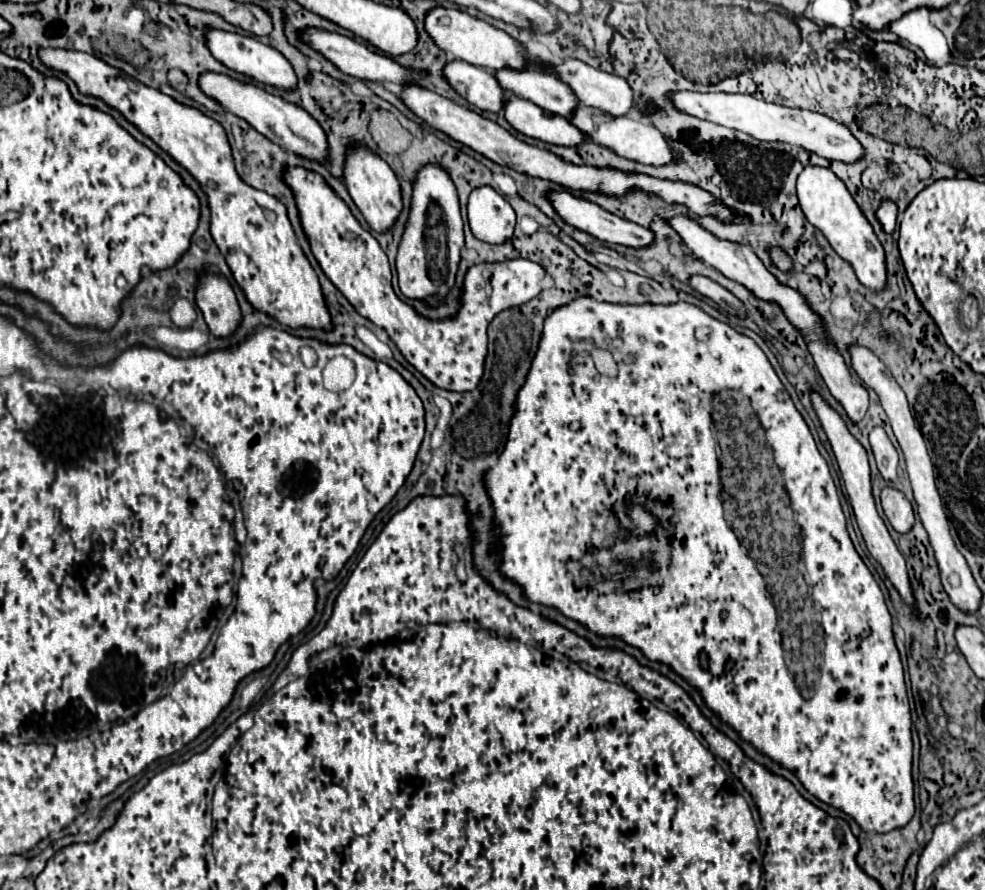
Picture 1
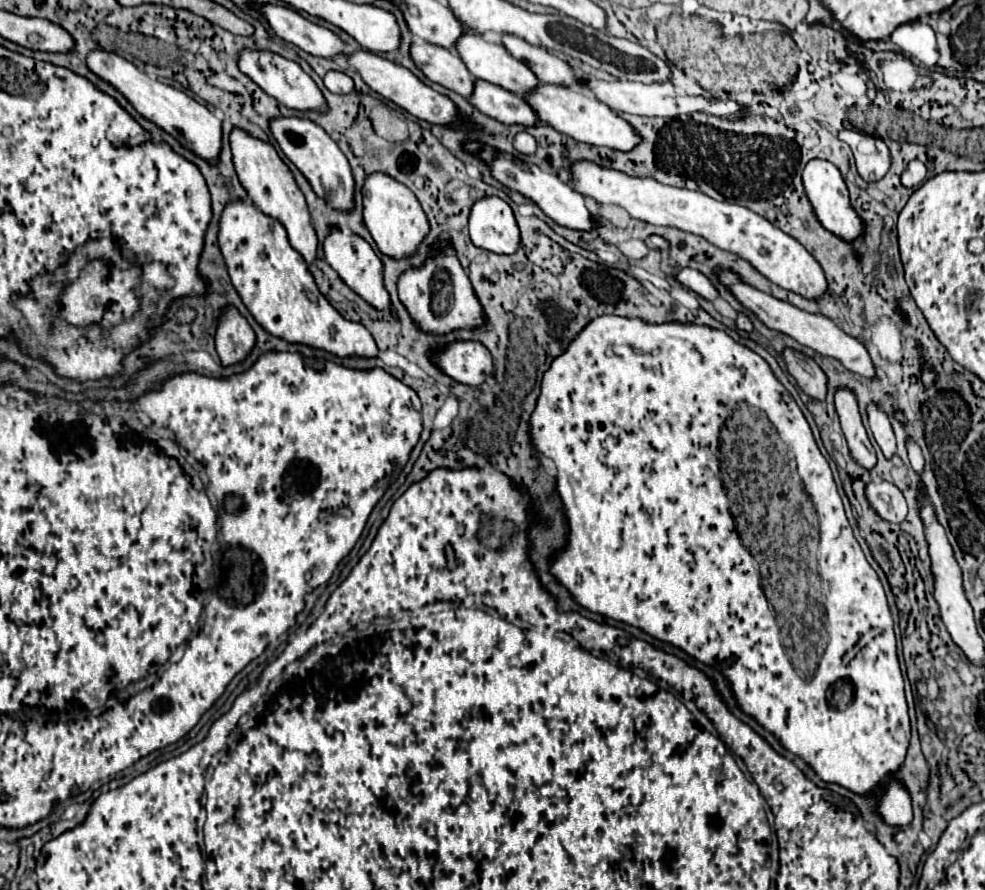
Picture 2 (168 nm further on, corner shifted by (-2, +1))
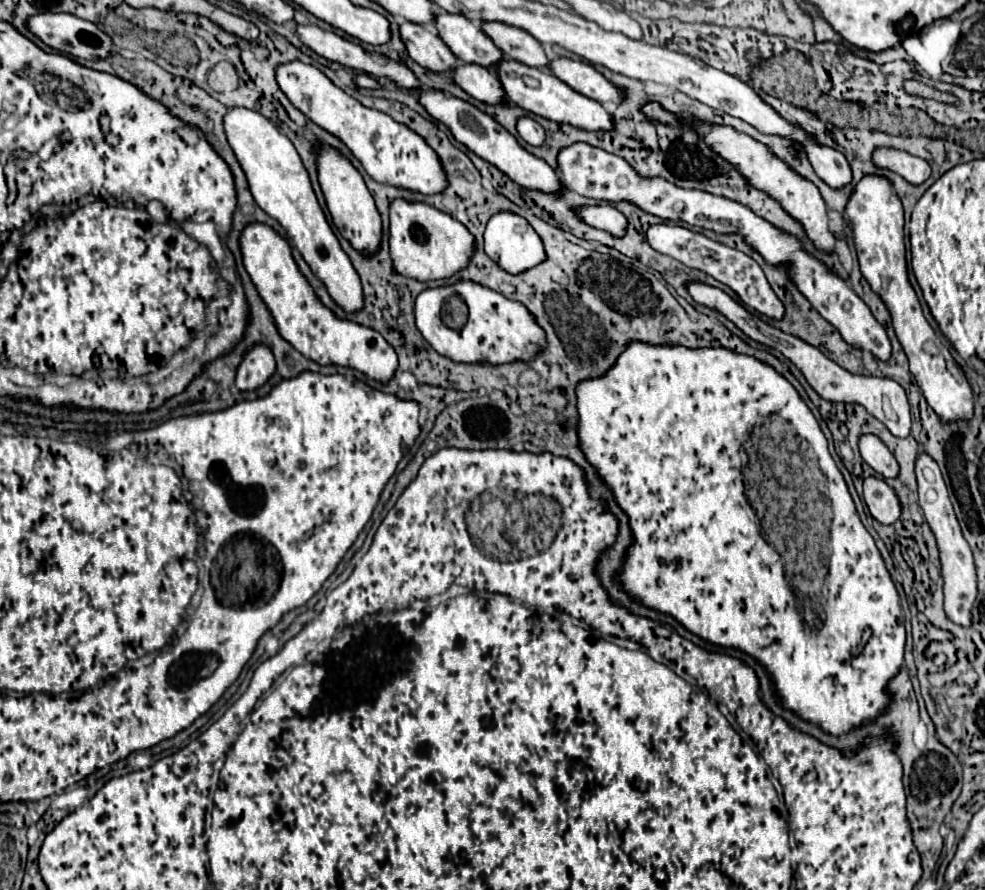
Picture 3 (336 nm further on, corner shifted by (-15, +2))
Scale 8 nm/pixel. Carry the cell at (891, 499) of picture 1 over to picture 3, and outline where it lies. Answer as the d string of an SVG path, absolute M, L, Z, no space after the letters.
M865 478L863 482L863 500L875 520L881 524L893 524L901 512L901 500L895 488L891 488L883 478Z

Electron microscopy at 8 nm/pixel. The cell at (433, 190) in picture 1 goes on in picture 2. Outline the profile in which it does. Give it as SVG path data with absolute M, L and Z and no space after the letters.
M452 247L440 251L434 259L426 259L420 269L402 273L398 281L398 297L410 313L414 325L424 333L446 335L454 329L478 329L486 323L484 309Z

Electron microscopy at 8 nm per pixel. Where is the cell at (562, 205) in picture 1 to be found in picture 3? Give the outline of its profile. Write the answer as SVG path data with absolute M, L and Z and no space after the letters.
M419 90L415 92L419 102L427 108L427 112L443 122L451 134L455 136L457 142L465 144L471 152L475 152L479 158L483 158L485 162L493 164L495 168L499 168L505 176L509 176L513 182L517 182L521 188L527 190L539 190L545 194L561 194L561 176L557 170L553 170L545 160L539 160L537 156L529 154L517 140L515 136L511 136L501 124L497 124L491 116L487 116L485 112L477 110L475 106L471 106L469 102L463 102L459 98L453 96L445 96L443 92L435 92L435 90Z

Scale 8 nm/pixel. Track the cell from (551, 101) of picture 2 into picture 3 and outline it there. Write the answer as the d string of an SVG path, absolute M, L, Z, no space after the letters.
M503 60L503 68L497 72L507 96L511 102L517 106L525 108L531 114L543 116L547 120L559 122L559 124L569 124L579 130L589 130L589 132L611 132L615 128L613 114L605 110L605 106L597 100L591 100L579 92L575 92L571 86L561 82L555 74L549 70L539 70L539 68L527 68L525 64L519 64L515 60Z

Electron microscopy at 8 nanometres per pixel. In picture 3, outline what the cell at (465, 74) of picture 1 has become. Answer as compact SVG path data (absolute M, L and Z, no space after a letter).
M401 22L401 38L407 46L409 56L427 70L451 72L459 64L457 56L441 40L431 24Z

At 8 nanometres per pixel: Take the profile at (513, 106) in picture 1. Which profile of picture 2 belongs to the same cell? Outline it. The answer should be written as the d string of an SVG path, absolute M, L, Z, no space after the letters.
M474 81L474 93L468 97L470 105L474 105L480 113L506 123L506 125L534 125L538 121L532 107L518 95L490 85L488 81Z

